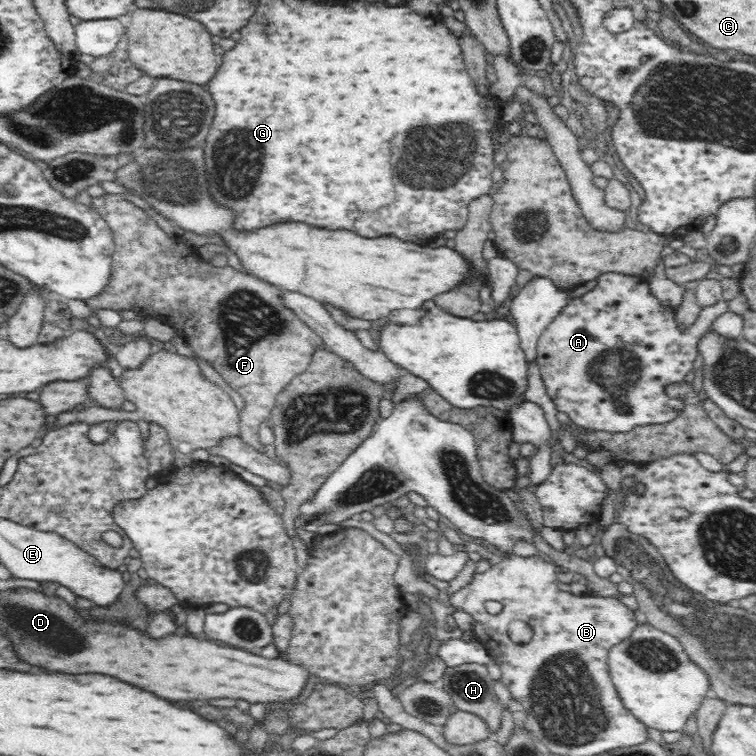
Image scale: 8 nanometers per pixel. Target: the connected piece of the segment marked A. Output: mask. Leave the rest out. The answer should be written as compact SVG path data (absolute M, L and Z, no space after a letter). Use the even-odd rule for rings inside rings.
M604 273L597 284L580 297L570 299L562 312L544 330L538 341L535 361L540 378L558 412L566 412L578 428L606 433L628 432L635 426L664 424L676 418L683 401L668 396L668 386L684 381L697 362L696 340L705 334L712 322L728 312L728 301L702 306L696 322L681 332L675 313L661 308L648 292L648 281L642 276Z

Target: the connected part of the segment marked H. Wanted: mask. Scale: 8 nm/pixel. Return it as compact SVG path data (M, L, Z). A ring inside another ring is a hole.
M465 663L447 667L434 684L447 691L456 710L483 718L493 734L500 728L504 706L494 693L495 681L489 676L486 665Z

